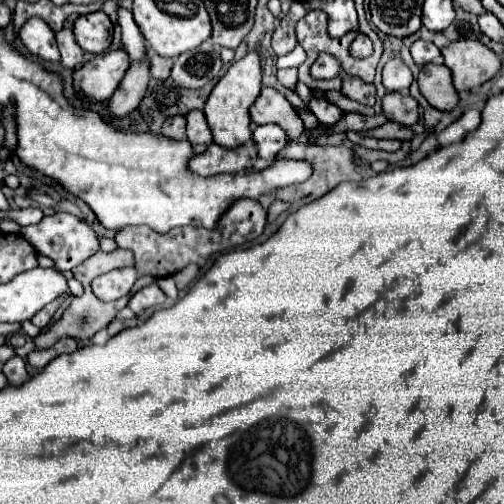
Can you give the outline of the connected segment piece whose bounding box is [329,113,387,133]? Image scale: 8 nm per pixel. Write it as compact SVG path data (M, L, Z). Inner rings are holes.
M347 113L343 117L343 121L339 121L335 127L331 127L329 133L337 133L337 131L347 131L347 129L353 129L353 131L371 131L375 127L381 127L383 123L387 123L387 119L376 119L376 117L363 116L357 113Z

